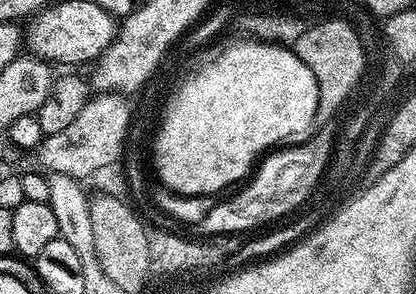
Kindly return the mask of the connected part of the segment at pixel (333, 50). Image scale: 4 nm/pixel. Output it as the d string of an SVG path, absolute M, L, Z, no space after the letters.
M349 20L343 24L317 22L309 30L304 31L298 48L293 51L303 62L303 66L307 66L311 74L315 74L315 86L319 86L319 106L315 110L314 125L328 125L329 119L344 109L342 100L346 92L353 88L357 73L367 66L361 36L353 28L354 25Z

